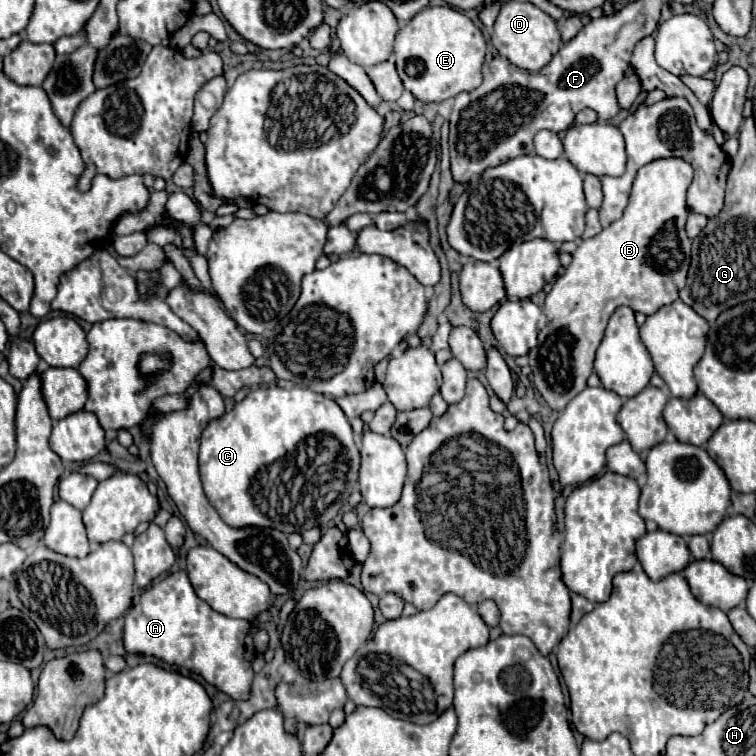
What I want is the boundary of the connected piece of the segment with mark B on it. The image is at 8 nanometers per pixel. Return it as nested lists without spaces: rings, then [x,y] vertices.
[[[663,158],[653,160],[639,168],[629,206],[623,216],[603,228],[597,236],[581,240],[573,262],[565,268],[565,274],[557,278],[551,292],[545,296],[543,314],[547,316],[547,326],[539,332],[539,344],[529,352],[529,366],[533,368],[533,384],[547,400],[553,410],[563,410],[585,386],[593,372],[595,350],[603,338],[609,316],[621,304],[633,308],[635,312],[653,314],[661,306],[671,304],[679,298],[679,290],[685,286],[689,262],[691,262],[691,238],[685,232],[685,222],[689,216],[687,208],[687,188],[693,180],[693,168],[685,158]]]

